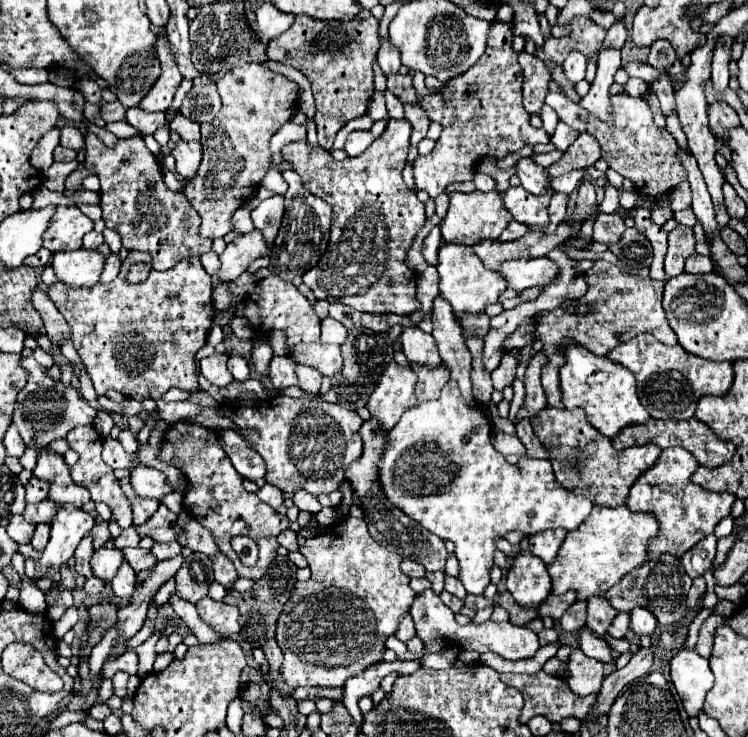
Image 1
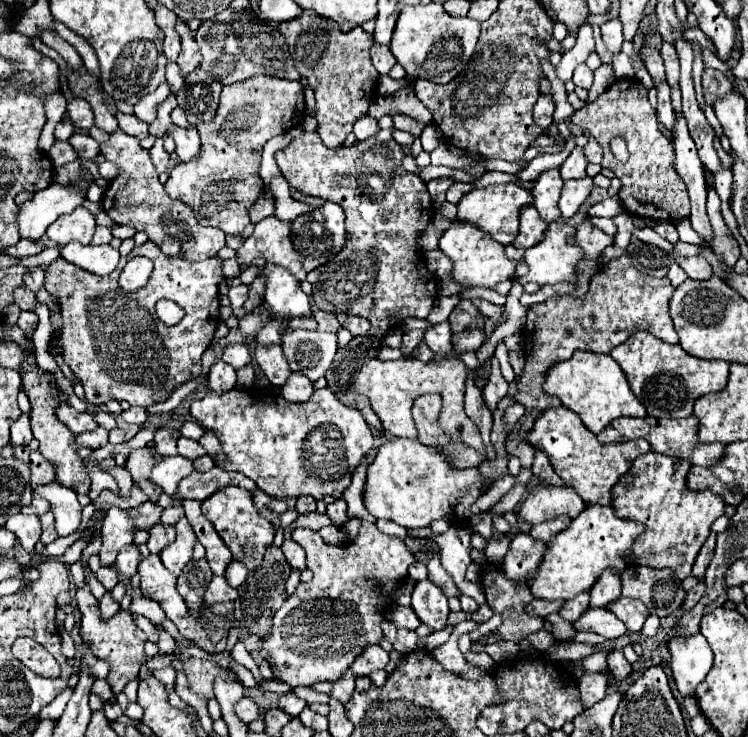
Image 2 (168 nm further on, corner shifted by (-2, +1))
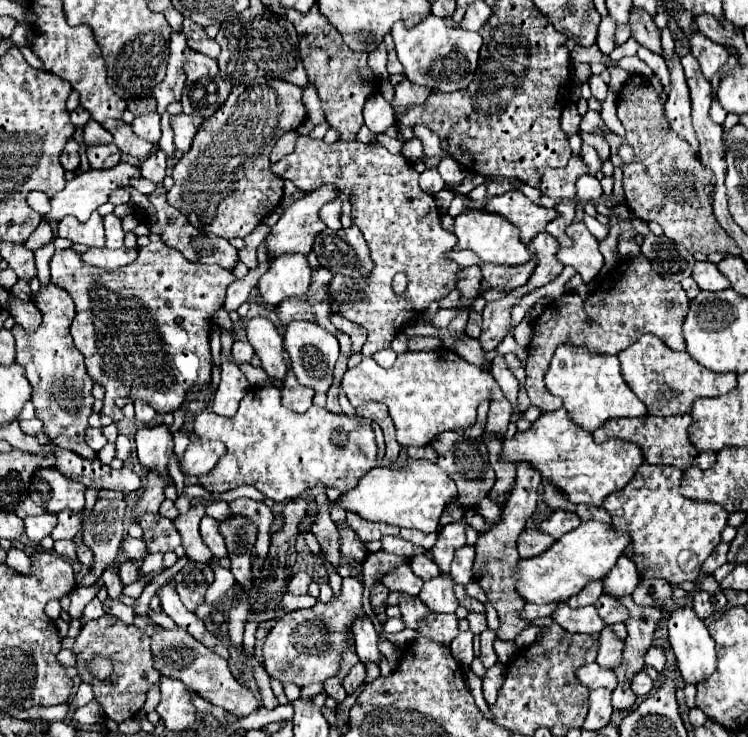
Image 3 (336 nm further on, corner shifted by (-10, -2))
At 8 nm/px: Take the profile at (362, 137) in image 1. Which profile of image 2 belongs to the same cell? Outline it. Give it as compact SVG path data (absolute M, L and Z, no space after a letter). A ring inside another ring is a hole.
M362 116L360 120L356 120L356 124L354 124L354 134L356 134L356 138L358 140L366 140L366 138L370 138L372 134L376 134L380 128L378 128L378 120L376 118L372 118L372 116Z

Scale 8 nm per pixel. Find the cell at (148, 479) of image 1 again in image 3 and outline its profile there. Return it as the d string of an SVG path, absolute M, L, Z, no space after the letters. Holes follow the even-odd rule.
M196 441L188 445L184 457L178 461L178 467L186 477L202 475L212 471L222 453L224 453L224 443L220 441L204 441L204 443Z

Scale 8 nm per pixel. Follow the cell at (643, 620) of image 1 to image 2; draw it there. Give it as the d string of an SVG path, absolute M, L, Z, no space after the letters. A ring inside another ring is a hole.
M624 596L616 600L616 604L608 604L608 610L612 610L612 614L616 614L616 618L622 620L630 632L640 632L650 614L640 600L632 600Z

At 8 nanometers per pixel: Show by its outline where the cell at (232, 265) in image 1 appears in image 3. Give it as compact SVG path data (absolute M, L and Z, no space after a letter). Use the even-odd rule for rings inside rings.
M324 185L324 187L318 187L316 191L308 193L304 199L296 201L294 205L290 205L290 207L282 213L282 217L278 219L278 223L272 227L270 235L266 237L266 241L264 241L264 243L266 243L266 253L268 253L272 259L276 259L276 257L280 257L280 255L288 255L288 253L308 255L308 253L312 251L312 243L314 243L316 233L320 233L320 231L326 229L326 225L324 225L324 223L320 221L320 217L318 217L318 211L320 211L320 207L322 207L324 203L336 199L336 193L338 193L336 187Z

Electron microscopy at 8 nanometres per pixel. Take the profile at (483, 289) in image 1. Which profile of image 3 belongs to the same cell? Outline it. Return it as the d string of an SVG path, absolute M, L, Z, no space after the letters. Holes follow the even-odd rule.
M468 211L456 217L454 223L454 235L458 237L456 243L456 251L458 249L470 249L474 251L482 263L496 263L496 265L520 265L520 263L528 263L528 259L532 259L532 253L526 249L524 243L520 243L516 227L512 227L512 223L508 223L506 219L500 219L500 215L492 215L486 211Z

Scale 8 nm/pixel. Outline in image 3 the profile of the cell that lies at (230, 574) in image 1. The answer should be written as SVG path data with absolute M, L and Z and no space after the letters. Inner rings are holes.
M204 515L202 521L200 521L200 535L202 535L204 543L210 547L212 555L214 555L216 559L222 559L222 557L228 555L228 551L226 551L224 537L222 537L222 533L218 531L218 525L220 525L220 521L216 521L214 517Z

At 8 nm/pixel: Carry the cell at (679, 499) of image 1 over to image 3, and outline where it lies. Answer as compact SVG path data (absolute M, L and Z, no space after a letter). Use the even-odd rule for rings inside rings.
M644 463L624 489L608 495L606 503L602 503L612 515L612 527L630 533L632 541L624 555L634 561L642 579L662 577L672 585L698 581L702 563L720 543L720 533L728 523L728 511L718 503L682 497L682 477L684 471L674 465Z

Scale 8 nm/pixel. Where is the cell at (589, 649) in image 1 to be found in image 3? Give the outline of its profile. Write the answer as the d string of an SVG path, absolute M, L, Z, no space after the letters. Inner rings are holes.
M638 671L638 673L632 677L632 691L634 691L638 697L648 695L652 687L654 687L654 683L652 683L652 679L650 679L644 671Z

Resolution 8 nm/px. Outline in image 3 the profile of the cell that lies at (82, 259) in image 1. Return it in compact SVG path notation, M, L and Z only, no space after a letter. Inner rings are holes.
M102 247L102 249L88 249L82 253L82 259L84 263L88 265L94 265L94 267L100 267L100 269L106 269L106 271L114 271L114 269L120 269L124 265L130 265L134 259L136 259L136 249L108 249L108 247Z

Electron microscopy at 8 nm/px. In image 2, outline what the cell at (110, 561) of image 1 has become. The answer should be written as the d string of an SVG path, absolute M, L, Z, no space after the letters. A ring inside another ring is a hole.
M110 508L104 518L102 536L104 538L102 538L102 550L100 550L100 564L112 566L118 550L122 546L132 544L132 538L134 538L132 518L128 516L128 512L120 508Z

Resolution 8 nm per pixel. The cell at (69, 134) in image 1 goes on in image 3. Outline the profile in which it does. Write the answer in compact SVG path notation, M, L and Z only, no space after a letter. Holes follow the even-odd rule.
M114 143L88 145L86 155L88 155L88 161L94 169L110 169L120 163L120 149L114 147Z

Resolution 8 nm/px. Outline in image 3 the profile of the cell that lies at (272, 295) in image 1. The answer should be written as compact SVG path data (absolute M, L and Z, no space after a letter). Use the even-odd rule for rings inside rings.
M282 255L260 277L258 289L266 303L278 305L284 299L306 299L310 287L310 265L302 255Z

